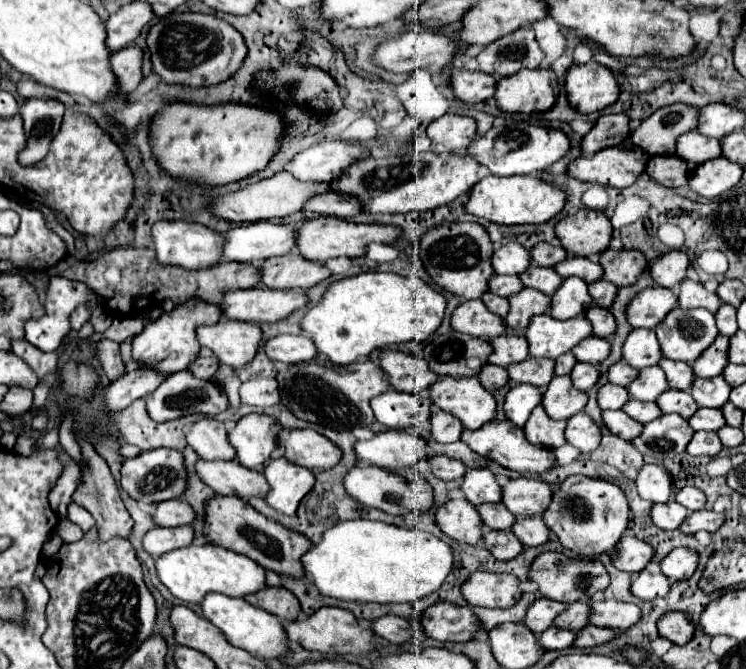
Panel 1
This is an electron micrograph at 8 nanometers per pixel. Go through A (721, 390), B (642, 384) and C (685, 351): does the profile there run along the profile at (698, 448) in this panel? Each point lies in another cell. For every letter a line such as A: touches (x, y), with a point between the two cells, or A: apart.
A: apart
B: apart
C: apart

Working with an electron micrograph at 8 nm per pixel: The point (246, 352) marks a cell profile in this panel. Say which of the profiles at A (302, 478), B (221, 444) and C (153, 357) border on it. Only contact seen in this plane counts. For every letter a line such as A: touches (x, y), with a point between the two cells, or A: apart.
A: apart
B: apart
C: touches (204, 325)

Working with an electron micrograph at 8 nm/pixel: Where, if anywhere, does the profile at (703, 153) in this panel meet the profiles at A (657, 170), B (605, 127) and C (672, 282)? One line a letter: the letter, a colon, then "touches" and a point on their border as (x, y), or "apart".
A: touches (684, 159)
B: apart
C: apart

